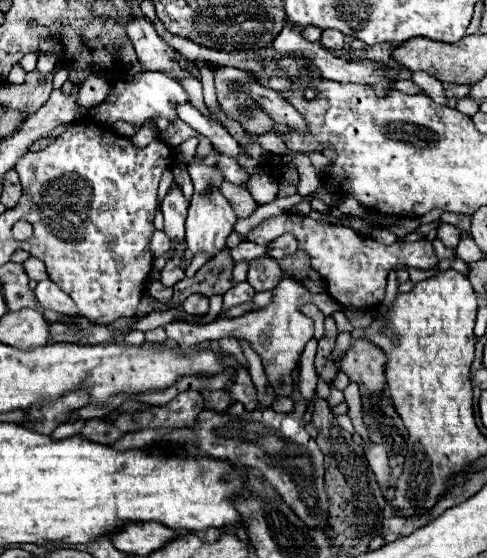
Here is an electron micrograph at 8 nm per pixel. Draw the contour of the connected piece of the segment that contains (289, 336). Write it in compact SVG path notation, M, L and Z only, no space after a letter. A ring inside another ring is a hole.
M282 278L280 284L274 288L274 302L262 310L252 310L242 314L240 318L218 318L206 326L200 324L188 324L188 322L170 322L164 326L168 340L174 340L176 344L182 344L182 348L194 346L204 340L220 340L226 336L232 336L236 340L246 340L252 350L260 356L268 382L276 390L278 396L290 396L294 392L292 372L296 370L300 362L300 354L306 346L306 342L312 338L314 322L306 318L302 312L298 312L300 304L312 303L318 306L325 316L335 311L341 311L342 306L338 304L328 293L322 292L312 294L304 286L300 286L292 278Z

